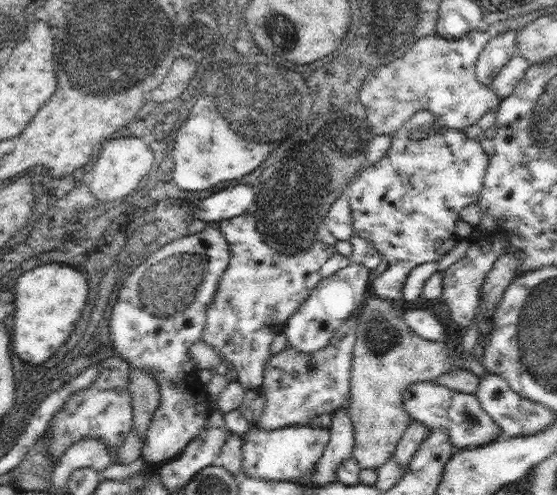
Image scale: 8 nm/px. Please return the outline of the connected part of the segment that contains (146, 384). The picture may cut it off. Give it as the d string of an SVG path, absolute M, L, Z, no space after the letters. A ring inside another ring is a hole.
M134 369L130 370L128 388L132 397L134 427L145 441L146 431L160 402L160 385L153 374Z

